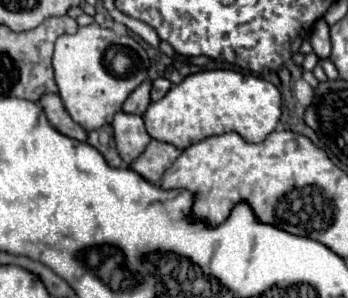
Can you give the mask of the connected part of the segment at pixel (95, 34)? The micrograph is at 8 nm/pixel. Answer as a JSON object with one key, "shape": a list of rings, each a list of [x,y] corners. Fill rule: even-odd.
{"shape":[[[94,22],[78,28],[76,34],[64,34],[58,38],[52,66],[60,98],[72,120],[86,130],[98,130],[104,124],[112,124],[112,118],[120,112],[124,100],[148,80],[150,58],[134,38],[118,36],[114,30],[100,28]]]}

